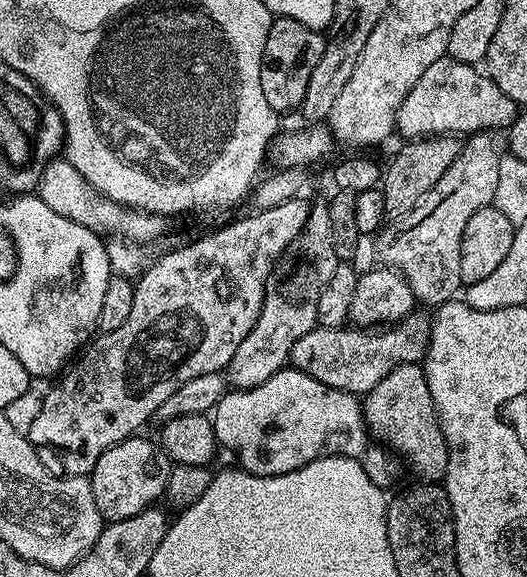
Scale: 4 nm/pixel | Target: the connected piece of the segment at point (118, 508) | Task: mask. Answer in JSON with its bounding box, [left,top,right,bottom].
[88,434,172,521]

